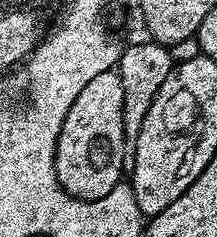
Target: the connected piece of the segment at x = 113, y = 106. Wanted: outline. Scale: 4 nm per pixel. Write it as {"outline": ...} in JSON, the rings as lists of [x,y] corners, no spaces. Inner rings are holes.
{"outline":[[[116,69],[102,71],[86,87],[82,87],[78,99],[74,99],[74,104],[70,111],[66,111],[66,123],[62,123],[58,143],[56,144],[56,158],[54,167],[56,168],[56,178],[58,183],[72,197],[77,197],[83,201],[93,201],[102,199],[114,191],[116,185],[121,184],[126,170],[122,167],[122,79]]]}

